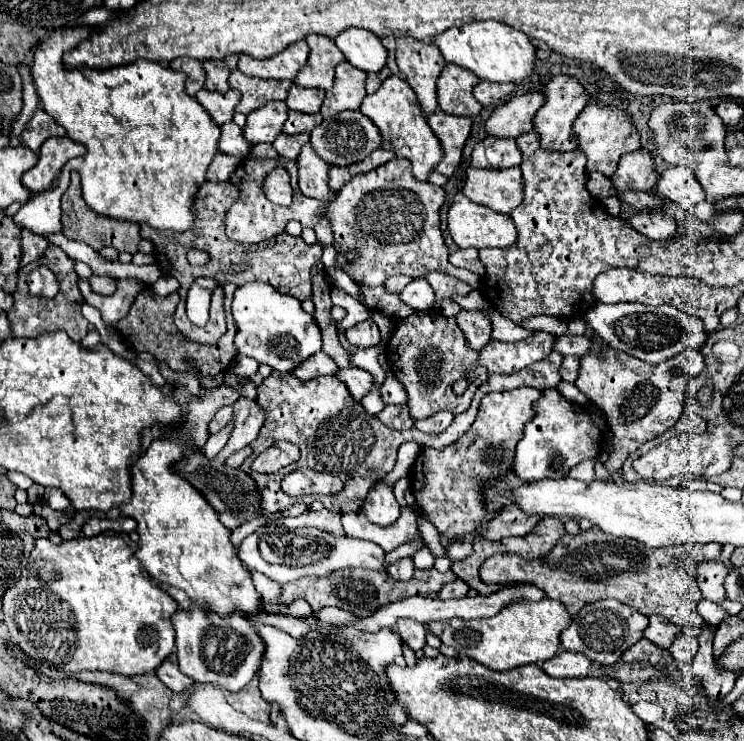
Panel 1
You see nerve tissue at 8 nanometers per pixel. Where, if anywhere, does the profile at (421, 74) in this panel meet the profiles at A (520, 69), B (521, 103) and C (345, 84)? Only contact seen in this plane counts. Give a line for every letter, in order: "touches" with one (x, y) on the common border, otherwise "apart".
A: touches (440, 50)
B: apart
C: apart

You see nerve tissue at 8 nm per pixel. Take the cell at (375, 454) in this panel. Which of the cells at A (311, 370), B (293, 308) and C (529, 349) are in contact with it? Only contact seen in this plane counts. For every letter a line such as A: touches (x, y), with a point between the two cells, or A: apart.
A: touches (311, 378)
B: touches (281, 372)
C: touches (523, 368)

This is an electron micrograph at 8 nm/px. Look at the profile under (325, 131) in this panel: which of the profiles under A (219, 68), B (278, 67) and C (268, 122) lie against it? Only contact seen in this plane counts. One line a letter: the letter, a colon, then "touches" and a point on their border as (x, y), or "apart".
A: apart
B: apart
C: apart

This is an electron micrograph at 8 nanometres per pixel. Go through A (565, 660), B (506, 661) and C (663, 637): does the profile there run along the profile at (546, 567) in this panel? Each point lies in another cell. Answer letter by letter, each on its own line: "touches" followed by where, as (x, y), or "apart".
A: apart
B: touches (560, 602)
C: touches (665, 618)

